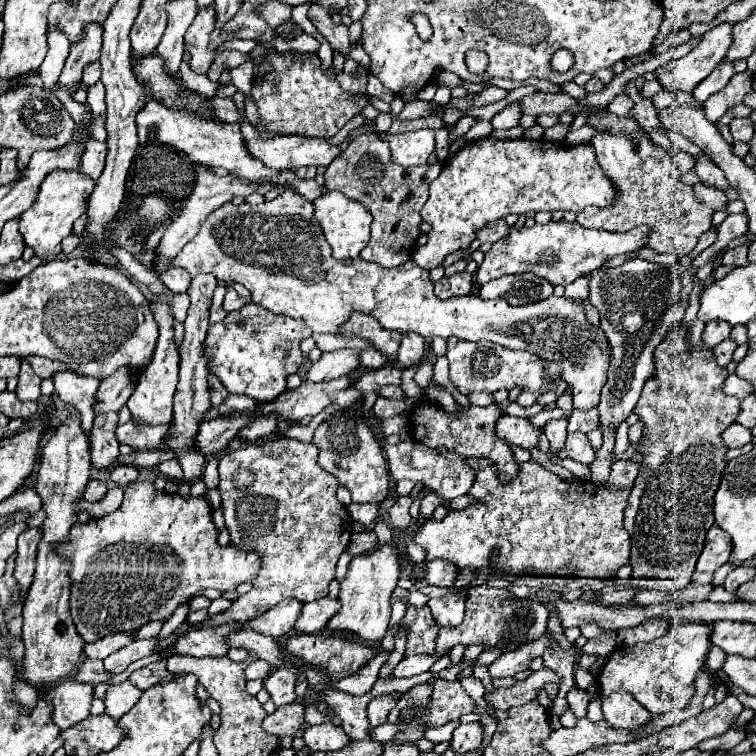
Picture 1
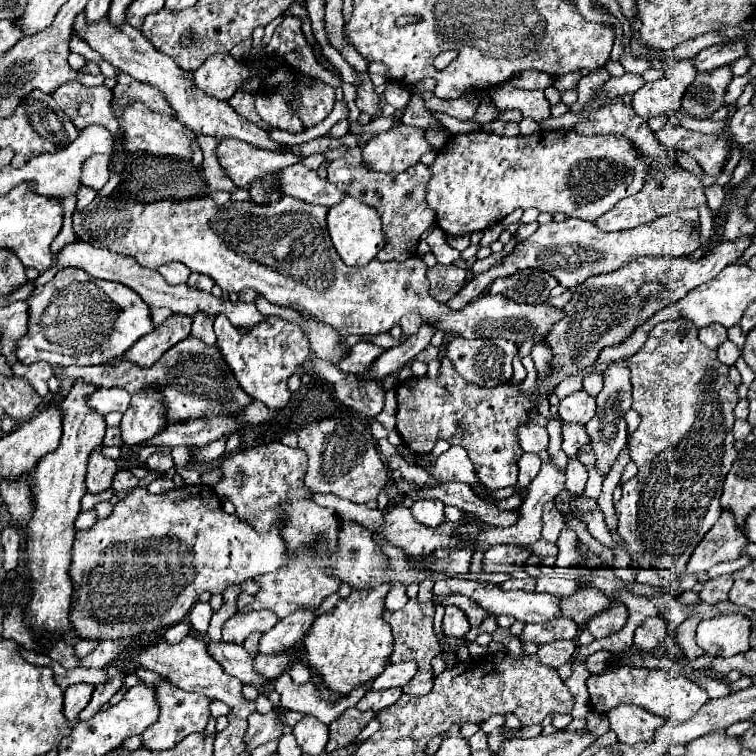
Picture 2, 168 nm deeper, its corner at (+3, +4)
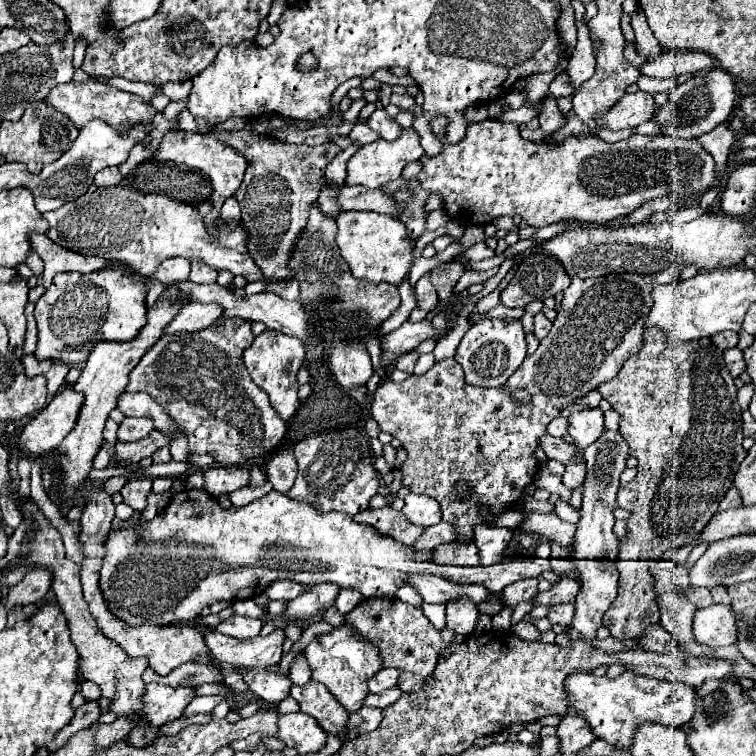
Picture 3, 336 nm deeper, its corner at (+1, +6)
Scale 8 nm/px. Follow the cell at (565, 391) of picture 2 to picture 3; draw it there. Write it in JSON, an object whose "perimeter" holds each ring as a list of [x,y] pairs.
{"perimeter":[[[657,326],[647,328],[643,338],[645,338],[645,340],[643,340],[643,348],[641,348],[635,356],[631,356],[629,360],[625,360],[625,364],[621,366],[619,374],[617,374],[613,380],[609,380],[609,382],[605,382],[605,384],[601,384],[601,386],[597,388],[597,390],[601,392],[601,396],[607,398],[607,400],[611,402],[611,406],[621,414],[619,432],[621,432],[621,436],[623,436],[623,438],[627,440],[627,444],[629,444],[629,454],[635,456],[635,458],[639,460],[635,480],[629,482],[629,484],[625,484],[625,486],[621,486],[621,488],[619,488],[619,494],[617,494],[617,504],[619,504],[619,508],[629,510],[631,516],[629,516],[629,520],[627,520],[627,536],[621,540],[621,544],[619,544],[619,556],[617,556],[617,558],[619,558],[619,560],[617,560],[617,570],[619,570],[619,574],[621,574],[621,578],[619,578],[619,592],[617,592],[615,600],[611,602],[609,610],[607,610],[605,616],[603,616],[603,626],[609,628],[609,632],[611,632],[613,638],[635,638],[635,640],[643,634],[643,630],[645,630],[647,626],[659,622],[659,602],[657,602],[657,594],[655,594],[655,590],[653,590],[655,580],[653,580],[651,572],[649,572],[649,568],[651,568],[651,564],[653,564],[651,560],[663,560],[663,554],[665,554],[665,552],[675,550],[675,548],[681,548],[681,546],[685,546],[685,544],[693,544],[693,542],[699,540],[701,532],[705,530],[705,526],[709,524],[709,520],[715,516],[719,502],[723,500],[723,496],[725,496],[727,490],[731,488],[733,476],[735,476],[735,472],[737,472],[737,468],[739,468],[743,456],[747,454],[745,448],[741,446],[741,442],[743,442],[743,426],[741,426],[741,424],[743,424],[743,422],[741,422],[741,408],[739,408],[739,404],[737,404],[737,386],[735,386],[733,376],[729,374],[729,370],[727,370],[727,366],[725,366],[723,352],[719,352],[719,350],[711,344],[709,338],[691,340],[691,342],[681,342],[681,340],[675,340],[675,336],[671,336],[669,332],[663,332],[663,330],[657,328]]]}

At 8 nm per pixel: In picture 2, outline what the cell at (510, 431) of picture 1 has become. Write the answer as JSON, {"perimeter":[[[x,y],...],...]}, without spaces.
{"perimeter":[[[527,424],[527,426],[521,426],[521,430],[519,430],[519,442],[525,452],[539,454],[539,452],[547,450],[549,434],[545,428],[539,428],[535,424],[531,424],[531,426]]]}

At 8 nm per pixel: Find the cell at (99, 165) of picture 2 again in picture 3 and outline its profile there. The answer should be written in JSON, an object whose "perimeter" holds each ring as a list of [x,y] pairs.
{"perimeter":[[[117,166],[103,168],[101,172],[95,174],[95,180],[93,180],[95,186],[113,186],[113,184],[119,184],[119,182],[121,182],[121,172],[117,170]]]}

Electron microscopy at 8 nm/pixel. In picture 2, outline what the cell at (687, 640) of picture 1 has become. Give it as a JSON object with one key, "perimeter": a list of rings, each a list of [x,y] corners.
{"perimeter":[[[609,666],[603,674],[591,676],[587,688],[589,688],[591,706],[601,716],[619,704],[635,704],[665,720],[673,718],[677,722],[685,722],[693,718],[693,714],[709,700],[707,692],[701,690],[695,682],[691,682],[685,676],[677,676],[663,670],[633,668],[633,666]]]}

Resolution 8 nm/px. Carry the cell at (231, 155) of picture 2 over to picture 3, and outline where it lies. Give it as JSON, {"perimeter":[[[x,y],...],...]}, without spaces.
{"perimeter":[[[169,130],[161,144],[159,144],[159,150],[155,152],[153,156],[155,160],[171,160],[171,162],[177,162],[177,164],[185,164],[189,168],[197,168],[201,172],[205,172],[209,178],[211,178],[211,184],[213,184],[213,212],[207,214],[207,228],[213,228],[215,224],[215,216],[219,214],[219,208],[223,204],[225,198],[233,196],[241,182],[243,182],[243,176],[249,168],[249,162],[231,146],[225,146],[217,140],[213,140],[209,134],[201,134],[201,132],[177,132],[177,130]]]}

